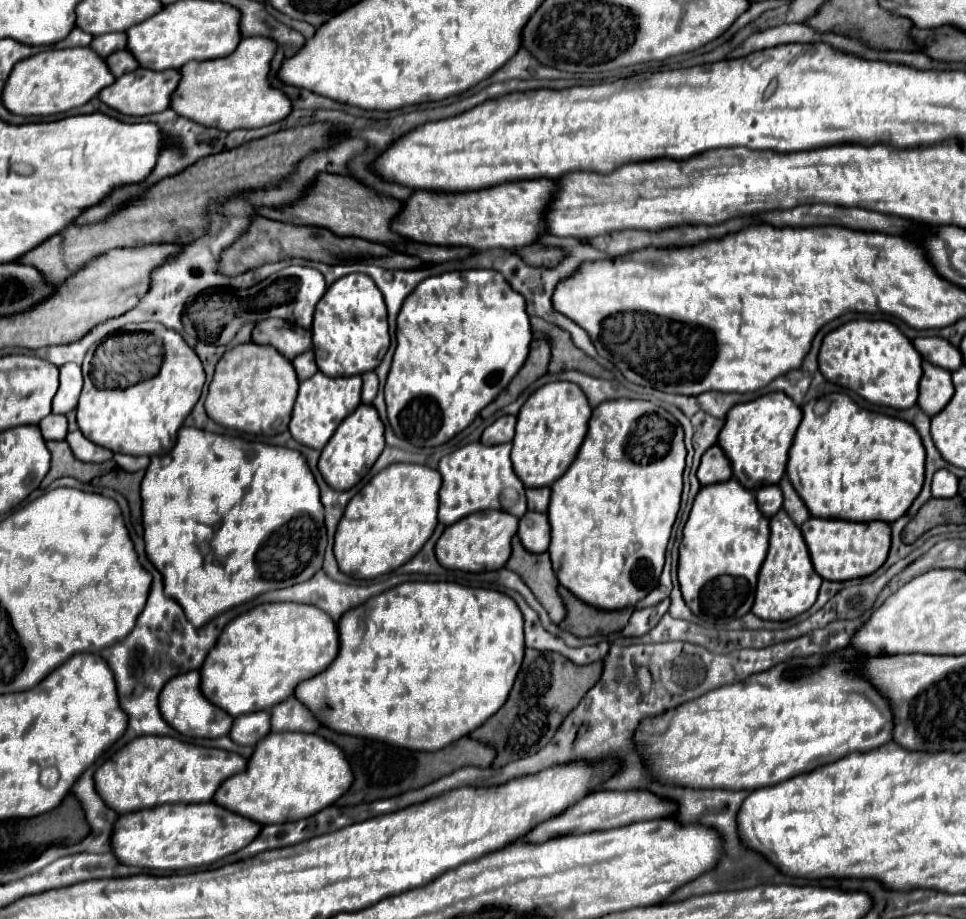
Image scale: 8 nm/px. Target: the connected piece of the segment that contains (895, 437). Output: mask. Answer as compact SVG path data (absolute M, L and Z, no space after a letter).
M830 393L824 397L824 401L828 407L822 413L816 413L816 401L810 401L802 407L804 417L790 447L790 459L786 467L796 493L800 493L802 501L816 517L894 523L910 509L924 485L926 453L916 427L902 419L868 413L844 393Z

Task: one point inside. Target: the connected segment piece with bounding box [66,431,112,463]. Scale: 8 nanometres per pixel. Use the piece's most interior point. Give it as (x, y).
(81, 447)

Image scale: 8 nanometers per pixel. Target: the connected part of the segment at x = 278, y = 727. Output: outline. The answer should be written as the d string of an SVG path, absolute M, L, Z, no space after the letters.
M290 697L282 705L276 705L276 709L270 709L270 713L272 713L272 733L280 731L316 733L320 729L318 719L296 697Z

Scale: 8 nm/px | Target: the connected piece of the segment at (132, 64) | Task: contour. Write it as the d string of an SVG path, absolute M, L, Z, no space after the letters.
M130 51L112 53L112 57L108 57L108 65L112 65L112 73L116 73L116 77L122 77L124 73L130 73L140 67Z

